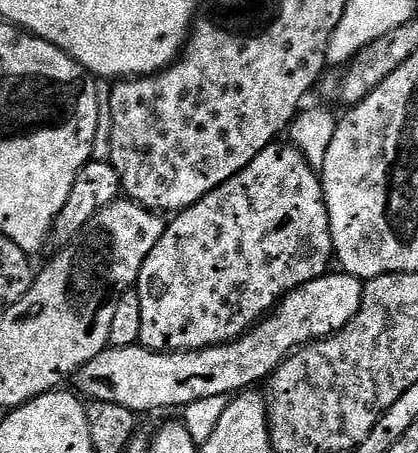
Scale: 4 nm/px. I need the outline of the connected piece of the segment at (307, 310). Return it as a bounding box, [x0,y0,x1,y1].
[73,271,364,415]

